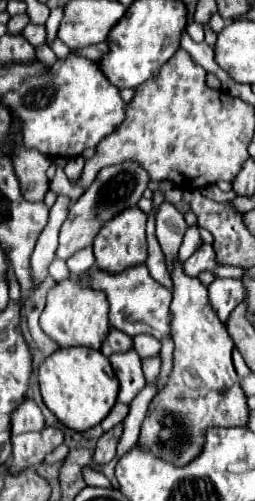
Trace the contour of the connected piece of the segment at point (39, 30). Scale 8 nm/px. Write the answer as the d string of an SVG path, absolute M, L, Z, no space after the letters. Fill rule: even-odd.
M28 25L24 31L22 31L24 39L28 39L28 43L32 43L32 47L40 47L42 43L46 43L46 29L44 25Z

